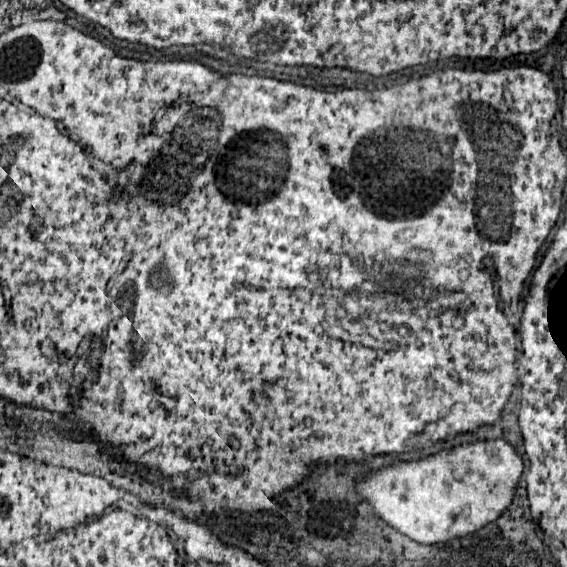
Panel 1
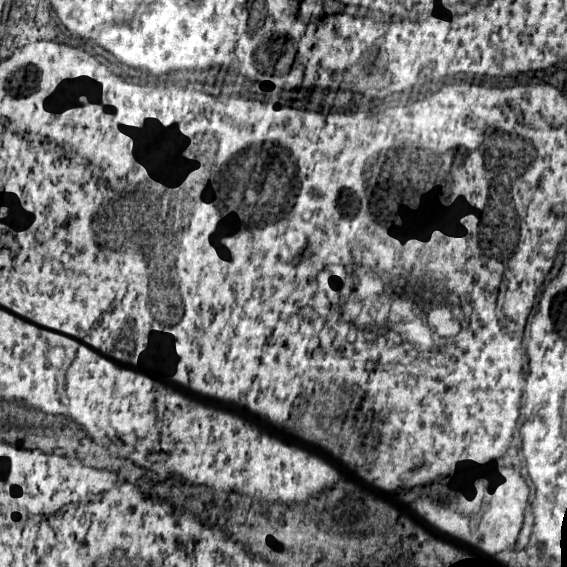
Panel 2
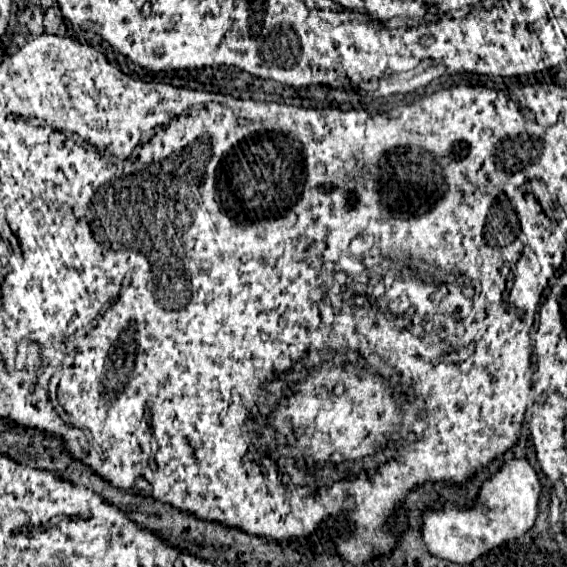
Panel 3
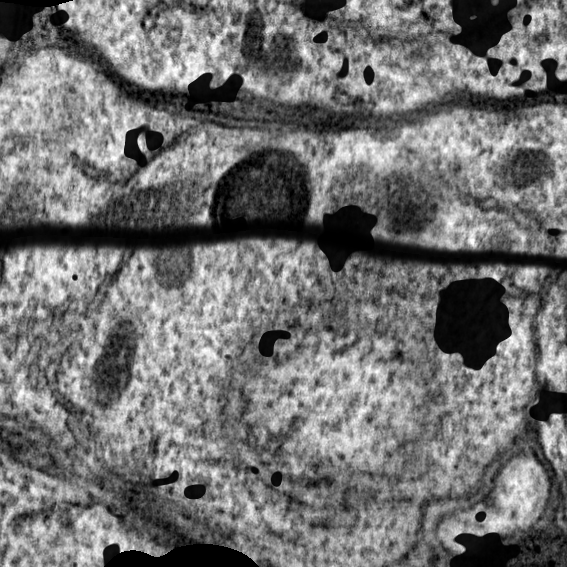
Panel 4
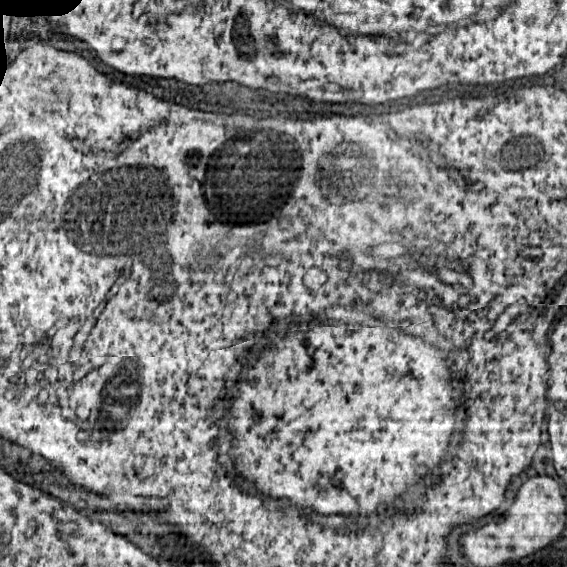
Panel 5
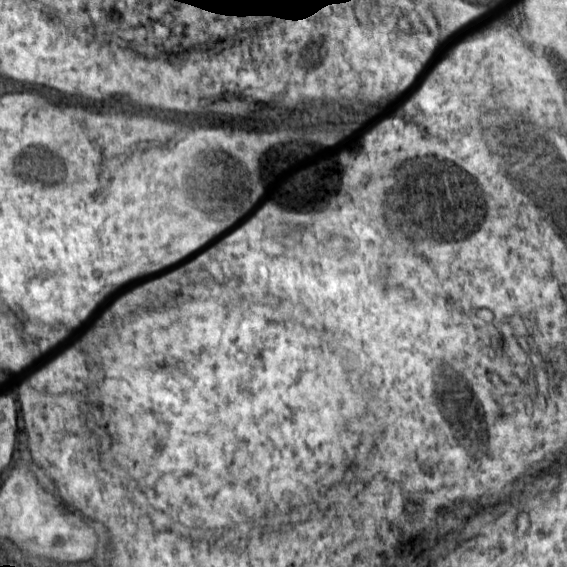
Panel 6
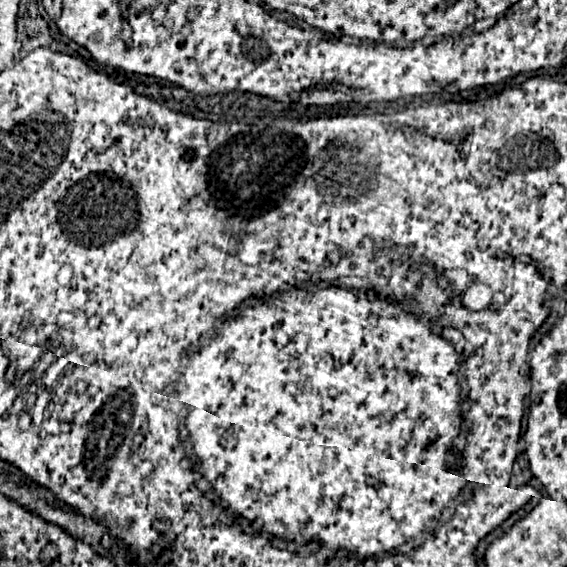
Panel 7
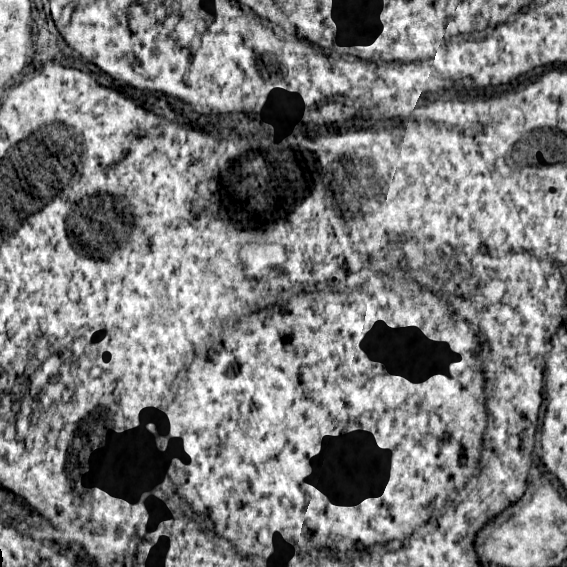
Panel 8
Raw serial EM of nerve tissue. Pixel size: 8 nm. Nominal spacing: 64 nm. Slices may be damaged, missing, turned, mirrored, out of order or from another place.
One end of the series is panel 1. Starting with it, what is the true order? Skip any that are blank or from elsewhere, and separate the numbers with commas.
1, 2, 3, 4, 5, 6, 7, 8

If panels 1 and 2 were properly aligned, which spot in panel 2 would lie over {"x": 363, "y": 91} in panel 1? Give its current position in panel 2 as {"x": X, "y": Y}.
{"x": 369, "y": 106}

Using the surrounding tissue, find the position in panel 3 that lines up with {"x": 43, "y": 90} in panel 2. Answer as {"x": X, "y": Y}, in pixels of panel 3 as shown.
{"x": 48, "y": 79}

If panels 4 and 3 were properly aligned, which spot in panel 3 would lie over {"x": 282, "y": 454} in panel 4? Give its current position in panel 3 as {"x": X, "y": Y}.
{"x": 282, "y": 464}

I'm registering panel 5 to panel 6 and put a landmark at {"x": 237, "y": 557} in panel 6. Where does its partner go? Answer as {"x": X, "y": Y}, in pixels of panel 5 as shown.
{"x": 335, "y": 562}

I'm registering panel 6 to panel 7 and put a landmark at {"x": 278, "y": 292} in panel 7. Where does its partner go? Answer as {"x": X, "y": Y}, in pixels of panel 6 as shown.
{"x": 269, "y": 287}

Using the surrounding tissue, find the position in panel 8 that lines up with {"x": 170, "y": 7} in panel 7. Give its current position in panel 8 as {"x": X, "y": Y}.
{"x": 179, "y": 21}

